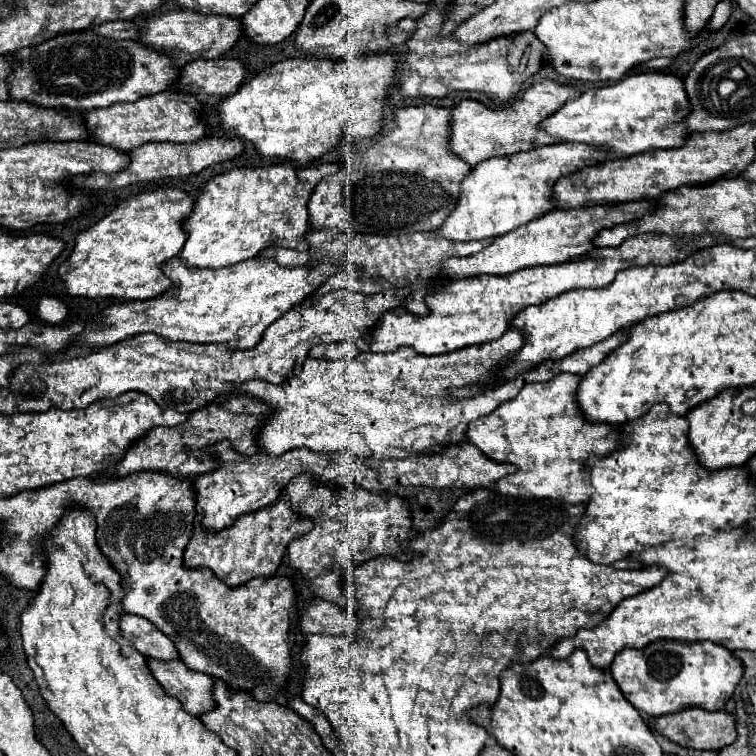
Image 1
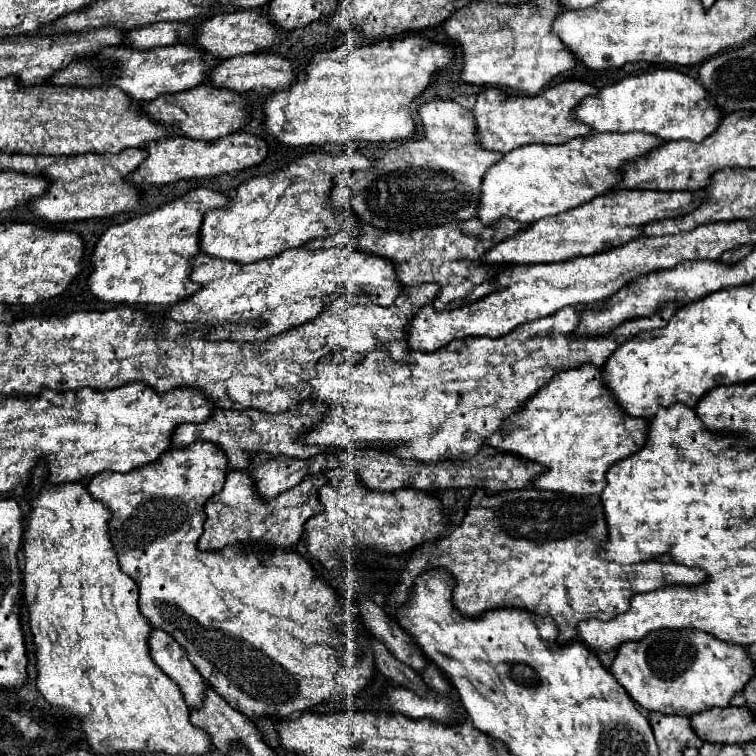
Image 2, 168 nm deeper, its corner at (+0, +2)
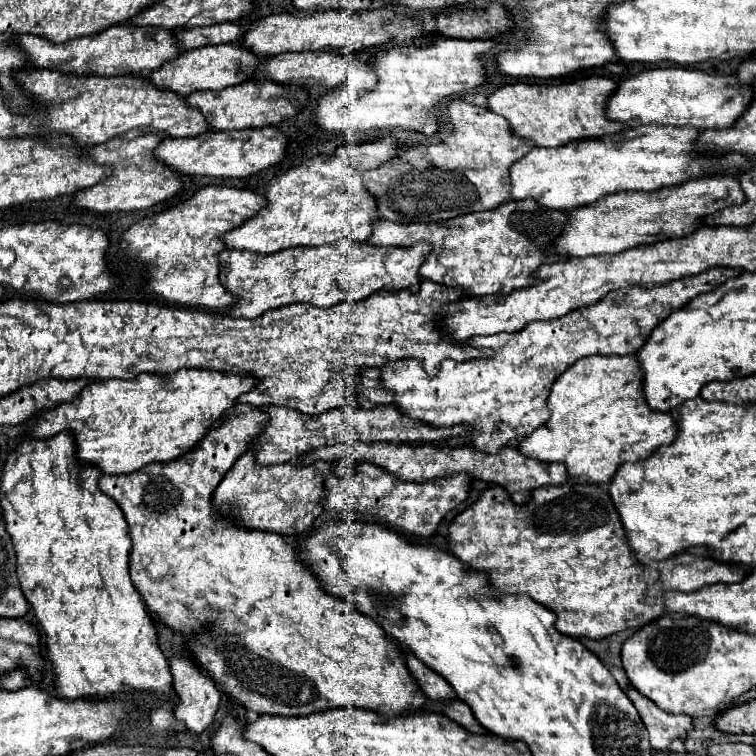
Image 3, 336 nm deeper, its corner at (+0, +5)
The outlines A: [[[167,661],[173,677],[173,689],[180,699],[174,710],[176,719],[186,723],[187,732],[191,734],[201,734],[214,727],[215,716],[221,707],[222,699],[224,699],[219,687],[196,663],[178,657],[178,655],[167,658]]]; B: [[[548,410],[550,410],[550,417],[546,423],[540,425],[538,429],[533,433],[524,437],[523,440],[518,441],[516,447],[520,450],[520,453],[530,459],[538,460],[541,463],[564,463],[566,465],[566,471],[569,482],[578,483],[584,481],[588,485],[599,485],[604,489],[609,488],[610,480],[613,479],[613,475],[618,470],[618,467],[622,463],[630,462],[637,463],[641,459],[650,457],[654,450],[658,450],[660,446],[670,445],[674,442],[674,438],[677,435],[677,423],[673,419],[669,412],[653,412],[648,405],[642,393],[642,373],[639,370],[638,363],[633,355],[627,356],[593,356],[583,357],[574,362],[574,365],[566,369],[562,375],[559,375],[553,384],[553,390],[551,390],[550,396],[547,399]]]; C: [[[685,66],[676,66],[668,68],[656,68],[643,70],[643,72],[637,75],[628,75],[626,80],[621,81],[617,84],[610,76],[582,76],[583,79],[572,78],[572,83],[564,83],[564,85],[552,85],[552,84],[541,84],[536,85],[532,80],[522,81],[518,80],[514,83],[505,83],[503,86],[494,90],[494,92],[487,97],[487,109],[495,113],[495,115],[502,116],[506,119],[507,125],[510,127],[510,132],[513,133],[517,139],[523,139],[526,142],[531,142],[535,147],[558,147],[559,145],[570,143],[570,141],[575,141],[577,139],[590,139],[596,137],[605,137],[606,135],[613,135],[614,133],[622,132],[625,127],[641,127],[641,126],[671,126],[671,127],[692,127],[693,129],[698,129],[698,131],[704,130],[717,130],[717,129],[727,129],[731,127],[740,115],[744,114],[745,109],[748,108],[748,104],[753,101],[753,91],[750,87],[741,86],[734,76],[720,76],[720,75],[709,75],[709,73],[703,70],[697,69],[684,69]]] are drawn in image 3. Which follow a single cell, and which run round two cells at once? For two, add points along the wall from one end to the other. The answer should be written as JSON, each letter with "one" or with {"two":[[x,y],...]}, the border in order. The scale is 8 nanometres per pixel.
{"A":"one","B":"one","C":{"two":[[617,84],[607,96],[604,115],[608,119],[617,121],[625,126]]}}

